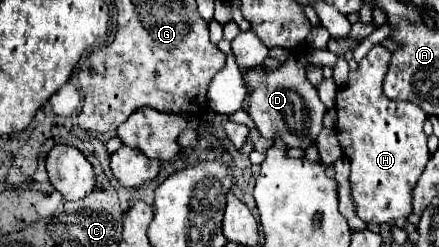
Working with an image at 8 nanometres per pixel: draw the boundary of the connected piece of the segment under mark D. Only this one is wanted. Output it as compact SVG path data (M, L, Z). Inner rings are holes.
M290 56L276 70L266 70L264 64L248 70L244 74L244 86L250 98L246 112L264 138L274 140L274 136L280 136L290 148L298 146L302 150L316 140L318 132L322 130L326 106L318 98L318 90L306 78L306 60L302 56Z

